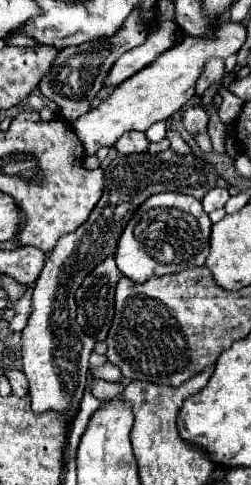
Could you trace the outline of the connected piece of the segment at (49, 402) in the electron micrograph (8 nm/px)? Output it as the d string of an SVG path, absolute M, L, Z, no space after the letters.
M173 149L157 155L121 155L107 165L103 197L81 229L61 237L61 243L57 243L49 253L45 269L41 271L33 289L31 315L27 327L21 331L21 359L23 373L29 381L29 395L33 401L31 407L35 413L47 409L77 409L81 403L89 357L96 343L93 337L83 336L79 325L75 323L75 291L79 289L81 281L101 261L115 255L123 229L143 201L163 191L177 191L203 199L205 193L217 185L215 175L217 171L211 157L185 157L177 155Z

